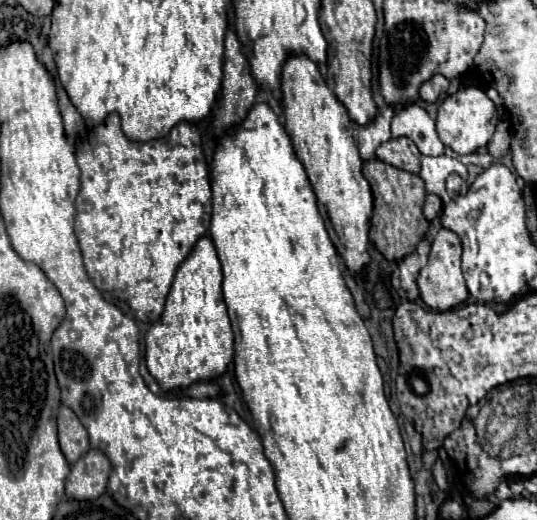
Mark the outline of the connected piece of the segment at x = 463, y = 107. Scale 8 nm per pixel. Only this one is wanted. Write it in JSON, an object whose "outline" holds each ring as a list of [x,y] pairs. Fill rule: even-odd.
{"outline":[[[478,87],[460,89],[456,95],[444,99],[438,107],[436,117],[436,131],[446,147],[450,147],[458,155],[470,155],[480,147],[486,147],[492,139],[498,125],[498,111],[496,105],[488,99],[488,95]]]}

